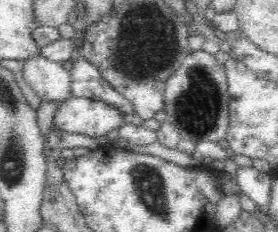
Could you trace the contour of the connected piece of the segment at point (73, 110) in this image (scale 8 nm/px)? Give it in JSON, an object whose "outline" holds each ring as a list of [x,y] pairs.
{"outline":[[[73,96],[56,108],[53,124],[55,130],[67,134],[101,138],[114,128],[119,128],[122,120],[123,114],[103,101]]]}

